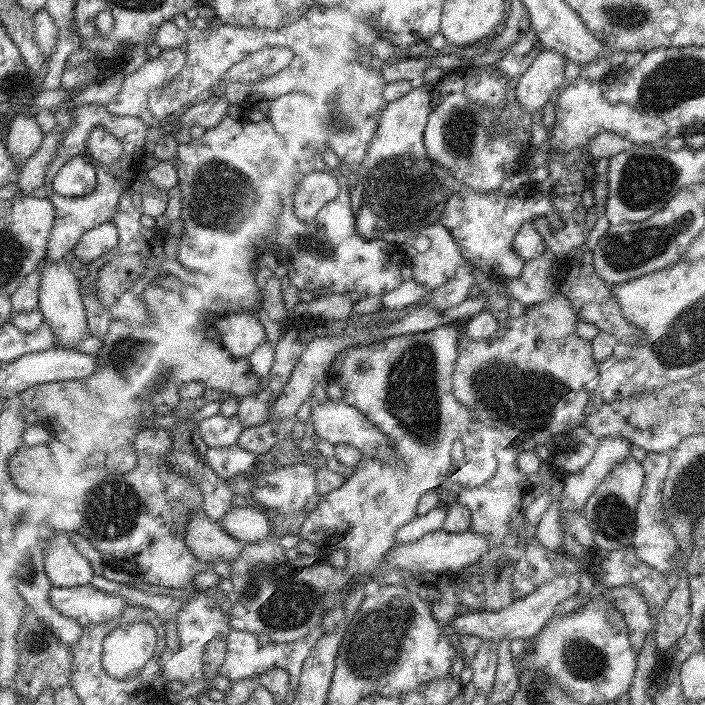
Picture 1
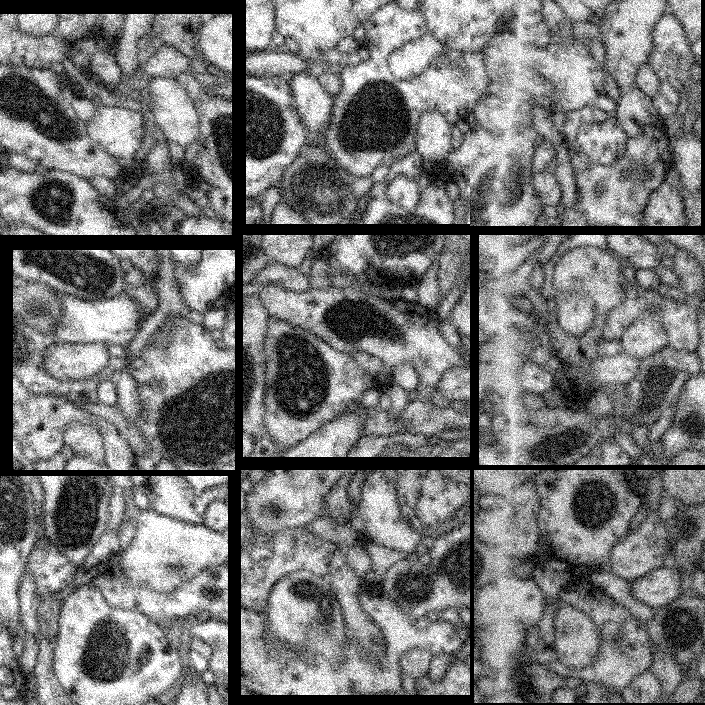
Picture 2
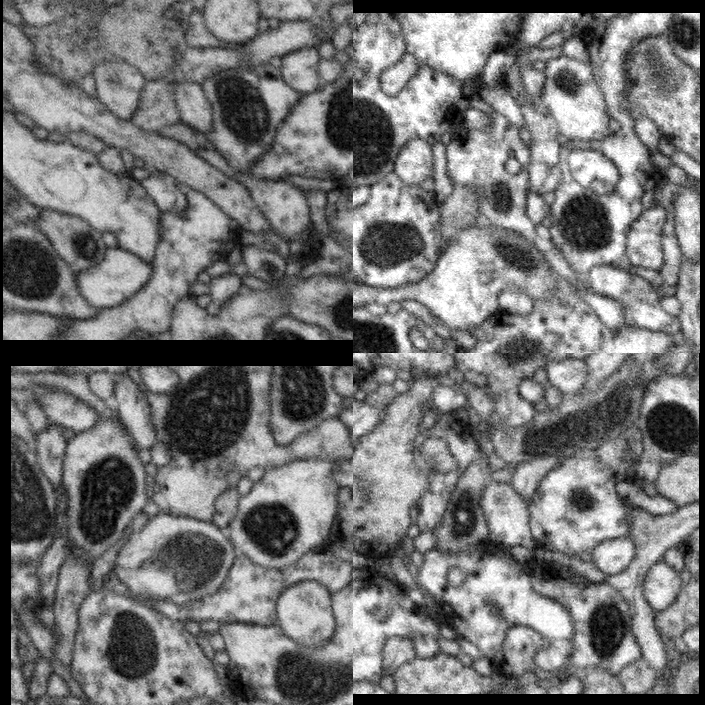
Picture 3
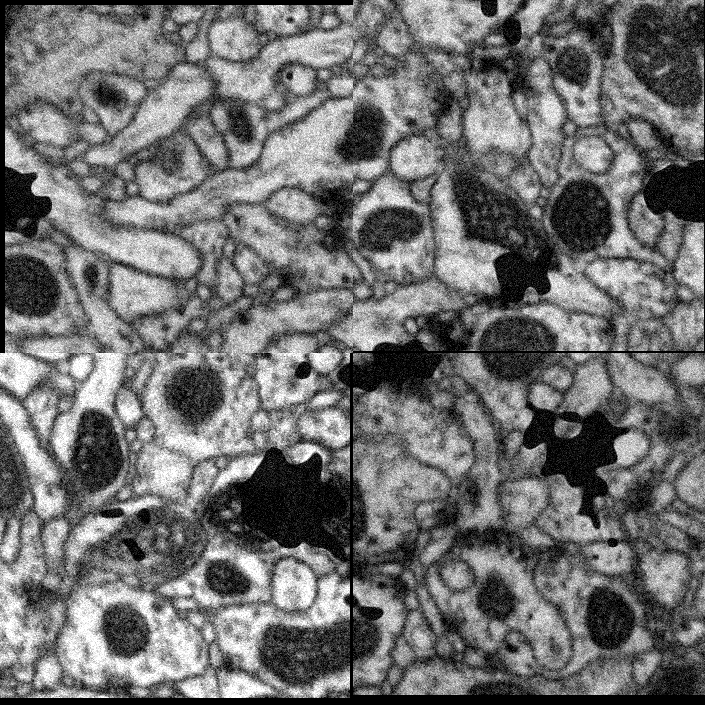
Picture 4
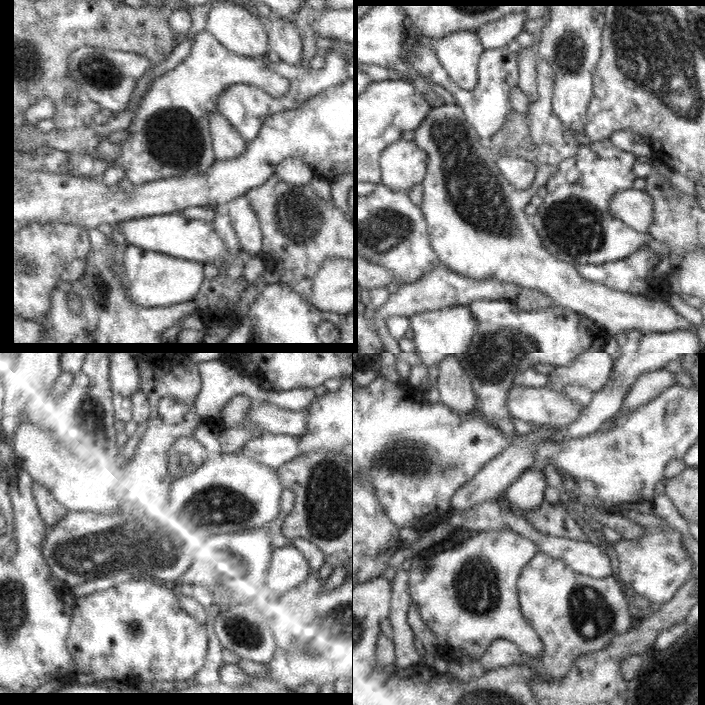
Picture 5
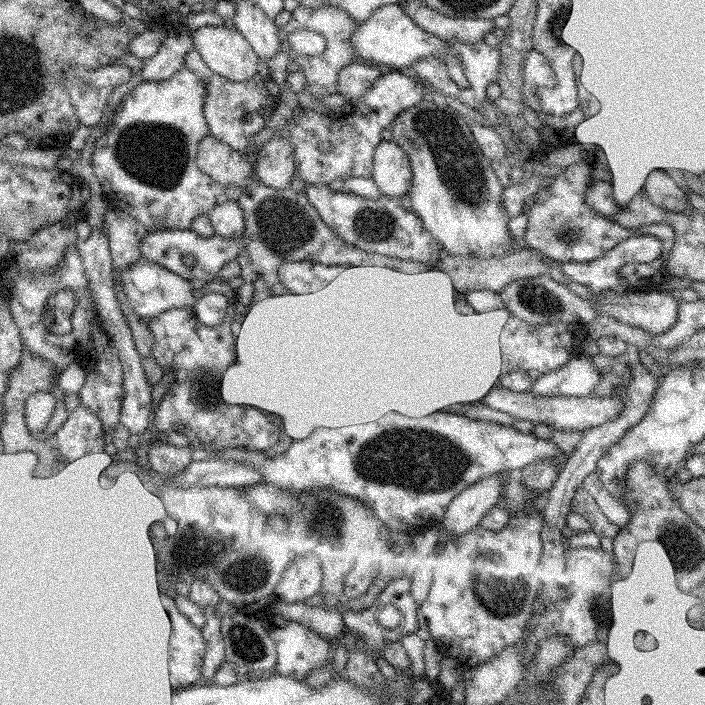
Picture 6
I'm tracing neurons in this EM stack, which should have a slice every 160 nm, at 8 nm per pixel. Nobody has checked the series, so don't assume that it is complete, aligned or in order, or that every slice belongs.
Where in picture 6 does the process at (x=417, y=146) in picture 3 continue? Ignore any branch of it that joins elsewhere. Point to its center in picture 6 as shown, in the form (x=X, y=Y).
(x=391, y=172)

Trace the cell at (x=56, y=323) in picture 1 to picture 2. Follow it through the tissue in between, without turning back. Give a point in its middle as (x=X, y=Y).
(x=645, y=337)

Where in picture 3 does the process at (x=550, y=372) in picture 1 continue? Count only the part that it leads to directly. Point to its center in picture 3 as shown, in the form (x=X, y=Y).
(x=220, y=413)

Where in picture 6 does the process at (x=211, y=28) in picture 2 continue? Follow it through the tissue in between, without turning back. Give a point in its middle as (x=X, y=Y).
(x=225, y=53)

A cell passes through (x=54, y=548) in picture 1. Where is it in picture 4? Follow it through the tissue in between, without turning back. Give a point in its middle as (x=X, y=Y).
(x=614, y=559)

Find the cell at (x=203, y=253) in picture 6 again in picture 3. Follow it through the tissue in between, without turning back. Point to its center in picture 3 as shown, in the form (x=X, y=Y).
(x=57, y=176)

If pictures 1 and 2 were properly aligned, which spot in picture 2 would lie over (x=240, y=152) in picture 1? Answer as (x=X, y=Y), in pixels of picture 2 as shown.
(x=473, y=163)

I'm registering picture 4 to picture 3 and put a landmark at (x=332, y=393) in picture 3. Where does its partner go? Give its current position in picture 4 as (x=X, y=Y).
(x=318, y=373)

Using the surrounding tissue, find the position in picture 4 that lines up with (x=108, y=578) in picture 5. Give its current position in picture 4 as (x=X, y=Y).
(x=101, y=579)

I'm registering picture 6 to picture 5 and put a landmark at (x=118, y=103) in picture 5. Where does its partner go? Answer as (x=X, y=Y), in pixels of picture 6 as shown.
(x=103, y=117)

